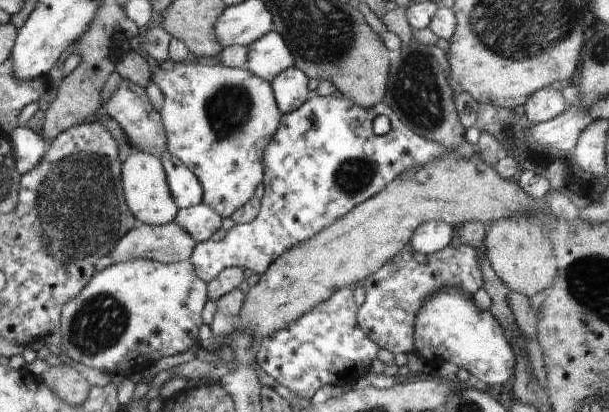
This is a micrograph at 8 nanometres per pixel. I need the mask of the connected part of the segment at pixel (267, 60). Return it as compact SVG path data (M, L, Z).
M272 30L249 46L248 71L267 82L294 67L293 53L278 32Z

